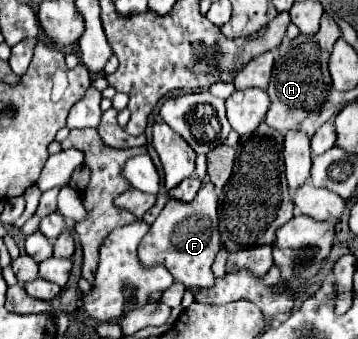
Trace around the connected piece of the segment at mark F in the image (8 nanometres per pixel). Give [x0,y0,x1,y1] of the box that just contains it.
[138,182,220,290]

